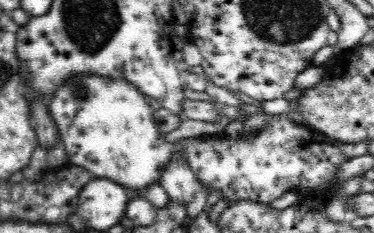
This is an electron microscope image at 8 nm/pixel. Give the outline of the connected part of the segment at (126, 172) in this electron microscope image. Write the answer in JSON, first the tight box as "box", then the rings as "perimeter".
{"box":[48,75,352,211],"perimeter":[[[76,75],[64,85],[58,85],[48,111],[54,117],[60,147],[66,149],[68,161],[96,179],[110,179],[124,189],[144,193],[162,181],[166,167],[180,155],[202,189],[212,191],[212,201],[222,199],[228,207],[242,201],[270,205],[286,193],[294,193],[300,197],[298,205],[326,211],[344,191],[340,173],[352,159],[346,155],[342,143],[314,131],[306,121],[294,121],[288,113],[280,113],[272,115],[266,127],[254,135],[238,135],[236,139],[224,133],[200,135],[172,143],[158,129],[154,121],[156,111],[146,105],[144,97],[128,81],[98,75]]]}

